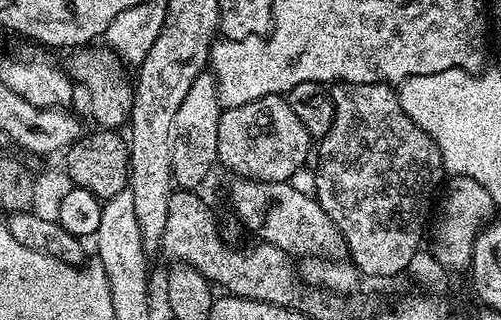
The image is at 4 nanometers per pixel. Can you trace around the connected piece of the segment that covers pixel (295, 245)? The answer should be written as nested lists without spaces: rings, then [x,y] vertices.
[[[235,177],[233,181],[234,183],[230,186],[230,206],[236,213],[238,213],[239,220],[255,234],[255,239],[257,239],[258,242],[267,242],[268,244],[272,244],[276,248],[286,251],[286,253],[291,256],[299,256],[298,254],[314,254],[310,256],[321,256],[326,260],[341,259],[338,257],[340,257],[341,254],[343,256],[344,251],[346,250],[346,242],[342,239],[342,233],[338,231],[334,221],[328,216],[328,212],[324,212],[324,208],[318,203],[317,197],[311,196],[306,190],[297,190],[290,182],[258,182],[255,178],[239,177]]]

